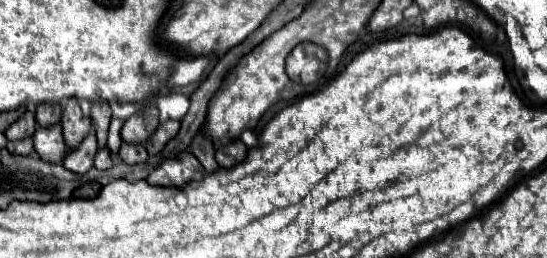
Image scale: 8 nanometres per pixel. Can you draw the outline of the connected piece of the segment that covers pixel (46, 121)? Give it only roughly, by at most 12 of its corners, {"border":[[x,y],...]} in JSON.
{"border":[[39,105],[37,123],[53,125],[61,119],[59,105]]}

